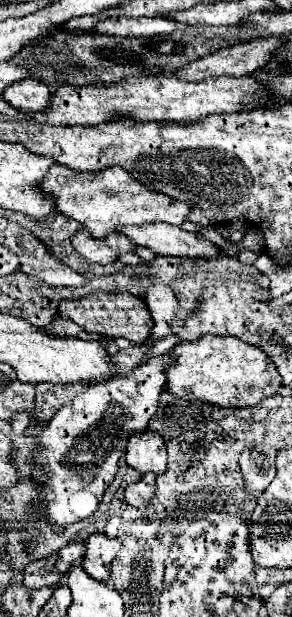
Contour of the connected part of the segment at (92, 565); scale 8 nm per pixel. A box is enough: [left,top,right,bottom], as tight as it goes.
[82,534,122,582]

